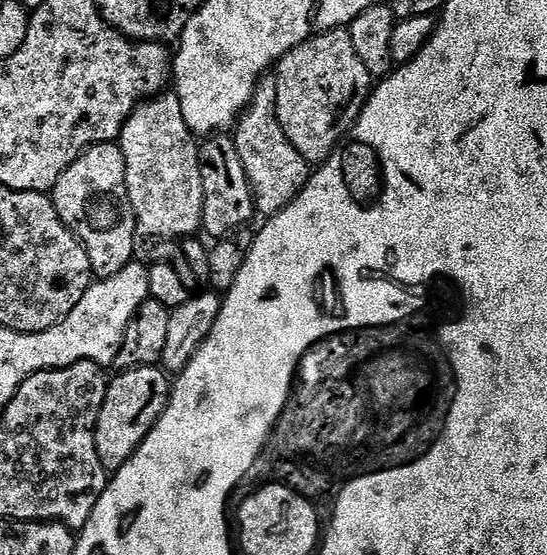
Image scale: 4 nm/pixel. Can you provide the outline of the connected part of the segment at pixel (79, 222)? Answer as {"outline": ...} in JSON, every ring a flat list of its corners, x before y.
{"outline":[[114,142,99,143,96,147,88,147,72,167,65,169,65,173,53,189,53,202,59,214,59,219,83,244,85,253,89,253,92,276,100,279,113,277,113,273,121,273,121,269,125,269,125,265,136,258,137,228,135,217,132,215,127,202,123,154]]}

